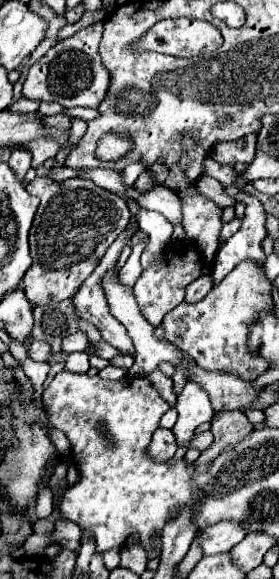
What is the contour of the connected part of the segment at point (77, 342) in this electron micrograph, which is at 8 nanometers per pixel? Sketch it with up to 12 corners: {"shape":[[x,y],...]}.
{"shape":[[78,330],[64,337],[62,350],[66,353],[85,351],[88,338]]}

